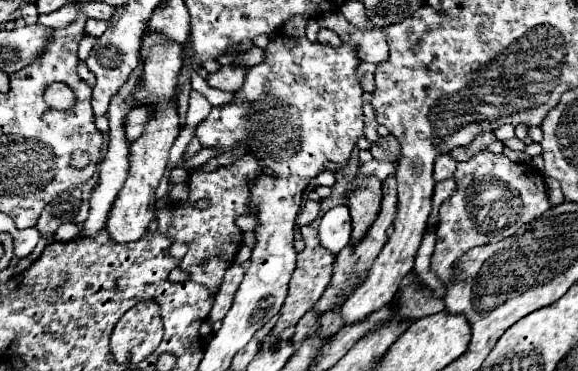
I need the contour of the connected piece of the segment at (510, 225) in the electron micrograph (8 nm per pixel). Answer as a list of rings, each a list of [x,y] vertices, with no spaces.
[[[479,151],[479,155],[471,161],[459,163],[455,181],[455,195],[439,209],[437,245],[431,257],[431,269],[443,279],[445,285],[451,283],[453,263],[463,253],[477,245],[489,245],[513,235],[519,227],[537,219],[551,207],[541,173],[531,165],[513,163],[503,153],[493,155],[489,151]]]

